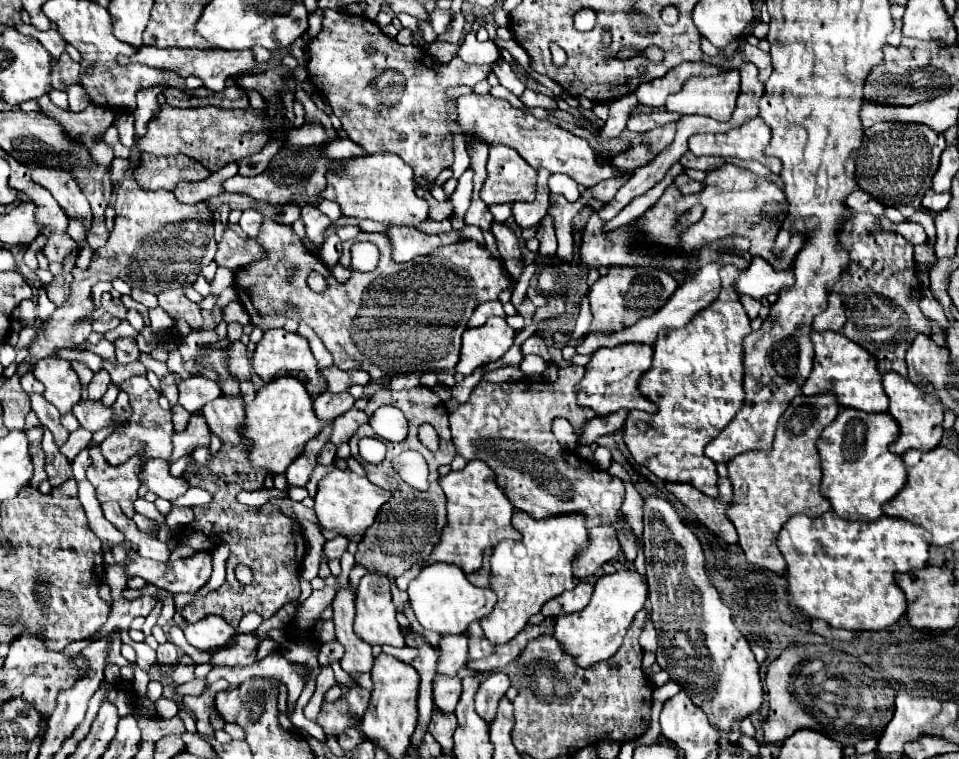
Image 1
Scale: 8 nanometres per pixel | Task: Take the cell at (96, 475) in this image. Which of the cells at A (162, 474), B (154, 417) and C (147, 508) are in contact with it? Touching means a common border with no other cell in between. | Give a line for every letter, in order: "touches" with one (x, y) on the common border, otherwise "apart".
A: touches (141, 470)
B: touches (119, 464)
C: touches (133, 505)

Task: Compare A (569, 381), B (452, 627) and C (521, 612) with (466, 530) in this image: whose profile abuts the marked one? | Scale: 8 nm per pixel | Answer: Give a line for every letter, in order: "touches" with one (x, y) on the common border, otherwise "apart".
A: touches (496, 478)
B: touches (450, 563)
C: touches (514, 526)

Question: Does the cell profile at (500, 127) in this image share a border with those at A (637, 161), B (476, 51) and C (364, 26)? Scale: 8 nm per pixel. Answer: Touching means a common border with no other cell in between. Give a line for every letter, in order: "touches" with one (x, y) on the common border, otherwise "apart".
A: touches (613, 168)
B: apart
C: touches (457, 110)

